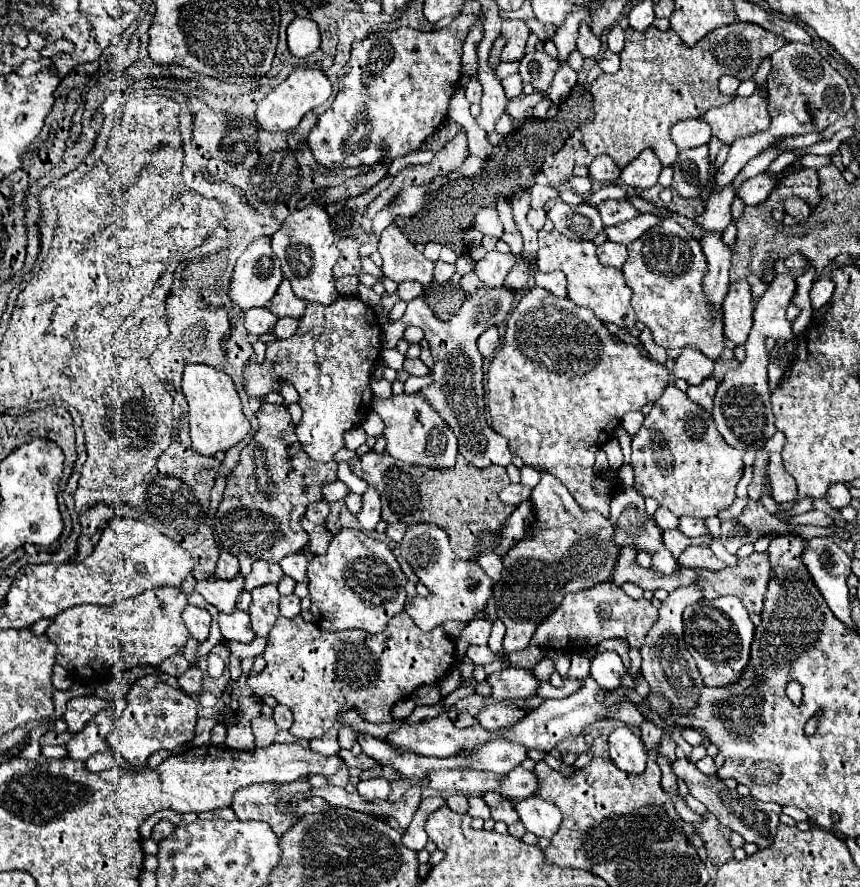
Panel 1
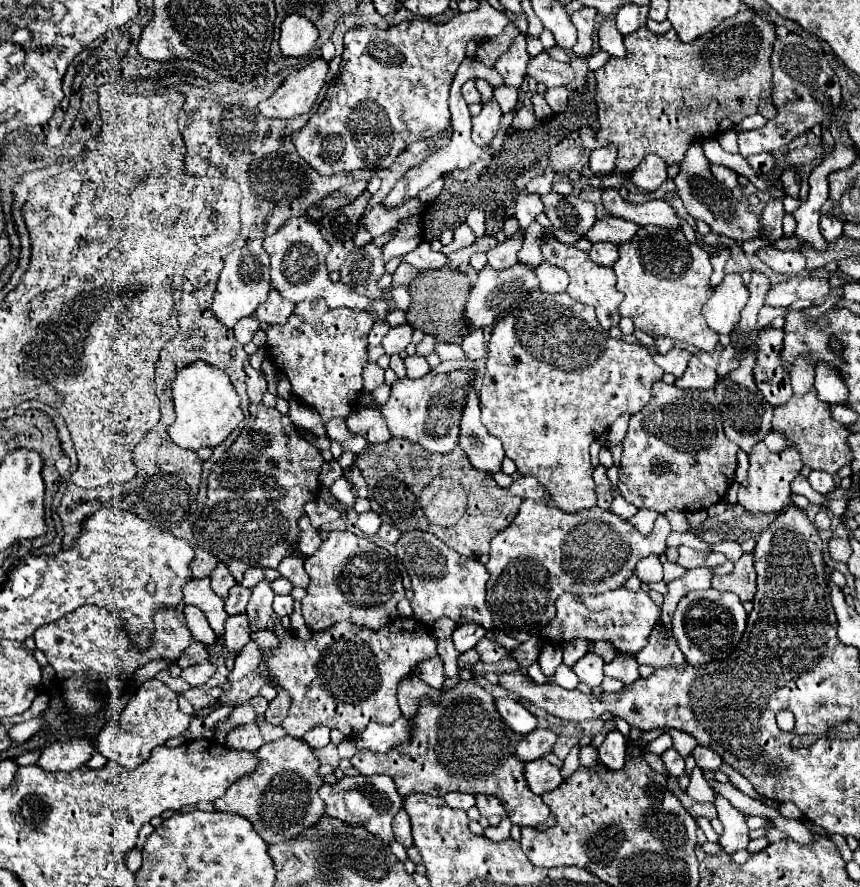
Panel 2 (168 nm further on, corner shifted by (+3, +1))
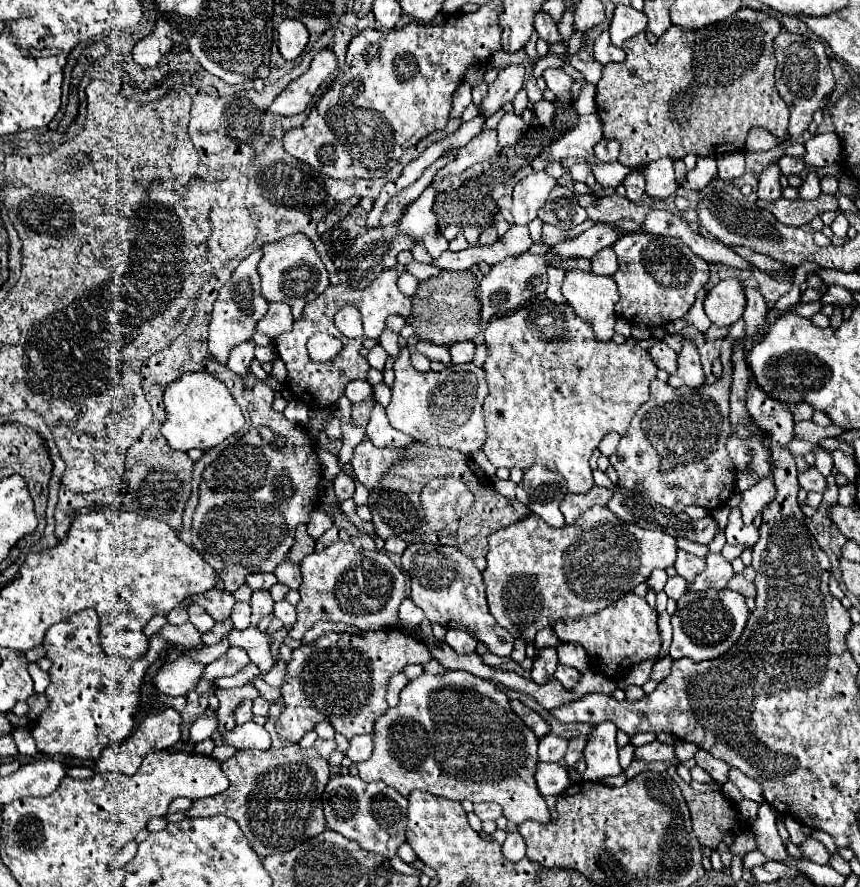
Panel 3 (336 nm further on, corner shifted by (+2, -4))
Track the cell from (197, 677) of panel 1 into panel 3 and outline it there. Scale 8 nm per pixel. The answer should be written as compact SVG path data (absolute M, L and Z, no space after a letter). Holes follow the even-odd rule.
M229 647L229 651L223 657L219 657L217 661L213 661L205 667L203 677L215 681L215 679L225 677L225 675L235 675L245 665L249 665L249 655L239 647Z

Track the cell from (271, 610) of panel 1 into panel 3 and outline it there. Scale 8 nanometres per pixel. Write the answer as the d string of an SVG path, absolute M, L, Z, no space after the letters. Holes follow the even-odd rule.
M253 591L249 603L253 607L253 615L251 615L253 625L257 625L265 615L273 613L273 599L271 599L269 591Z

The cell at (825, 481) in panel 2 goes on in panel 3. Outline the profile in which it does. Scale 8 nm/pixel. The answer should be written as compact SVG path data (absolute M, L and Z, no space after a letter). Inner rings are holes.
M809 467L807 471L799 473L797 479L799 479L799 485L801 485L805 491L819 491L819 493L823 493L825 487L827 487L825 477L823 477L815 467Z

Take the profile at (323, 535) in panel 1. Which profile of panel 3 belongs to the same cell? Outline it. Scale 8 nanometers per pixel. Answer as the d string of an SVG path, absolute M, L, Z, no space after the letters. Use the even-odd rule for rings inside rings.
M297 525L297 531L295 531L295 543L287 555L287 559L291 563L301 563L305 555L313 553L315 551L315 539L309 537L307 533L307 527L305 525Z

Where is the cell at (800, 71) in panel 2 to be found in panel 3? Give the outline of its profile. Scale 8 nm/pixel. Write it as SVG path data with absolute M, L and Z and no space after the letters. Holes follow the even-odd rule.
M783 31L775 37L773 49L775 49L775 59L777 59L775 87L791 111L789 133L791 137L799 137L807 129L809 121L813 119L813 113L821 109L825 97L831 95L833 91L835 81L833 81L833 73L829 67L829 57L821 41L813 41L805 35L797 35L789 31Z

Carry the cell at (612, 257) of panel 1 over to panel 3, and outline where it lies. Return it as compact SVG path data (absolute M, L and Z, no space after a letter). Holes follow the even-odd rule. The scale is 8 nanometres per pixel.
M605 247L601 249L593 259L591 259L591 271L597 273L597 275L613 275L617 269L619 269L619 263L617 263L617 255L613 251L613 247Z

